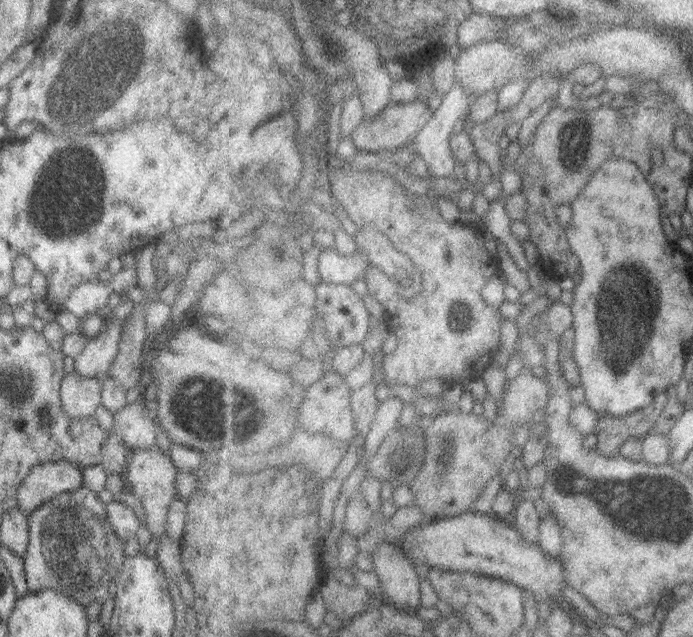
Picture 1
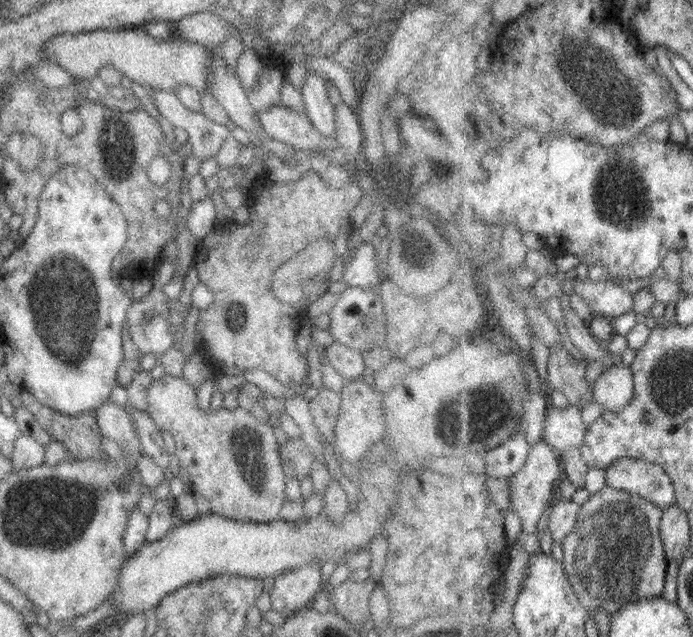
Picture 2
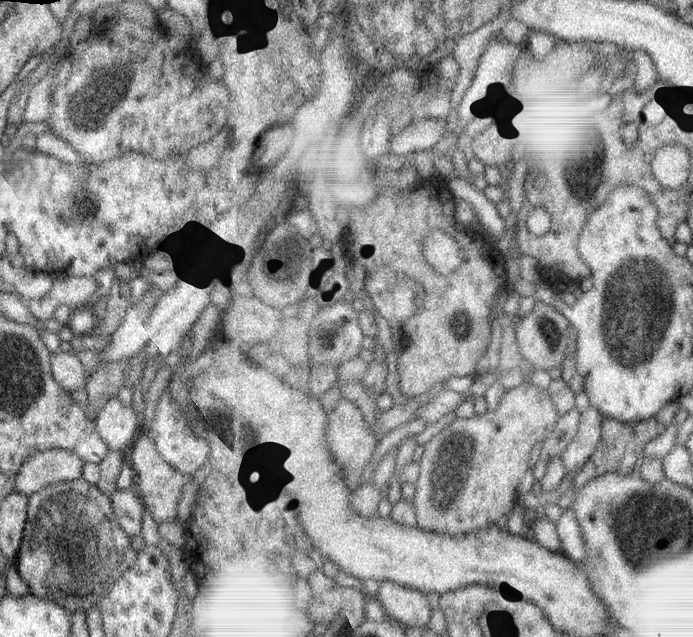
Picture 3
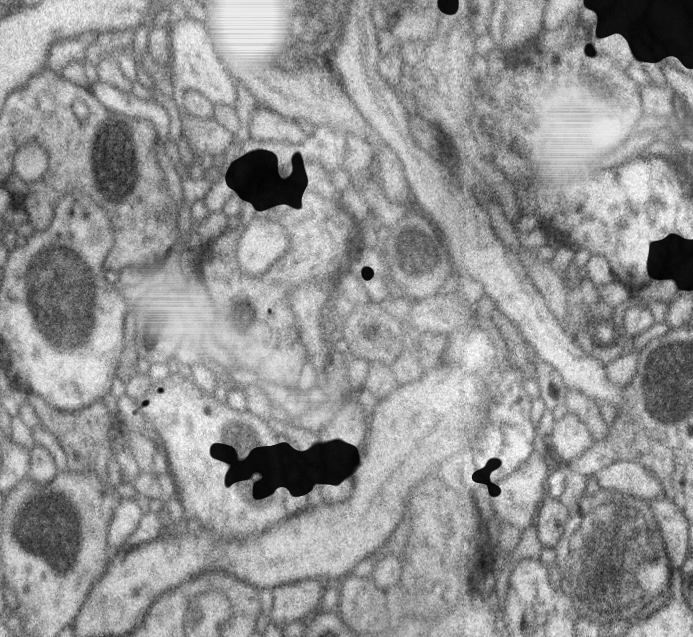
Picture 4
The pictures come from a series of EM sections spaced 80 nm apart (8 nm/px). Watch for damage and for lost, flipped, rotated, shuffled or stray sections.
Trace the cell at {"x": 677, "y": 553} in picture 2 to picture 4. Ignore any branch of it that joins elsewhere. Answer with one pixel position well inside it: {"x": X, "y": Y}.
{"x": 674, "y": 525}

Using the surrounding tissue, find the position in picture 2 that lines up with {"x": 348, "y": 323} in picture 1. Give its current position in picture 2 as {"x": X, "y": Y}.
{"x": 344, "y": 323}

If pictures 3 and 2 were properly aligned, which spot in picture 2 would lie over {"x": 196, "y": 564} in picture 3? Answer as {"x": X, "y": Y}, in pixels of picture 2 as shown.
{"x": 488, "y": 573}

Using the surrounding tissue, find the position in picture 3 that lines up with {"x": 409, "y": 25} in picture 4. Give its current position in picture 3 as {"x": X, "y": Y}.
{"x": 291, "y": 34}

